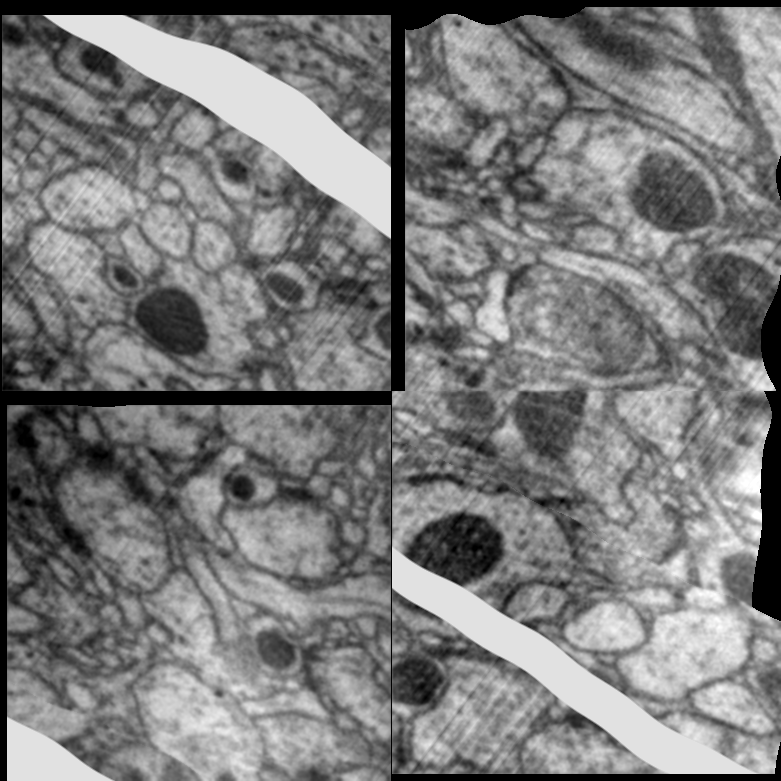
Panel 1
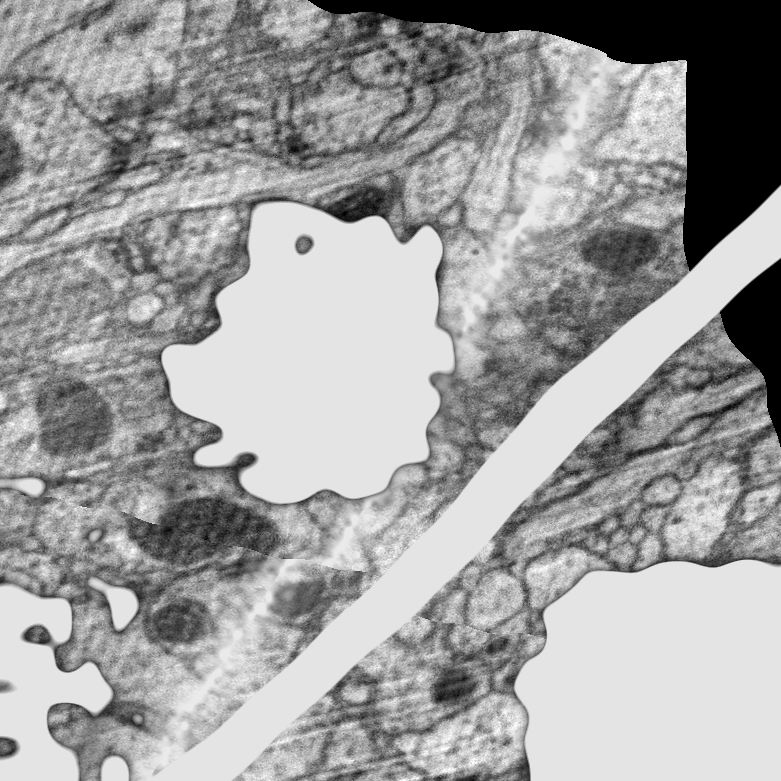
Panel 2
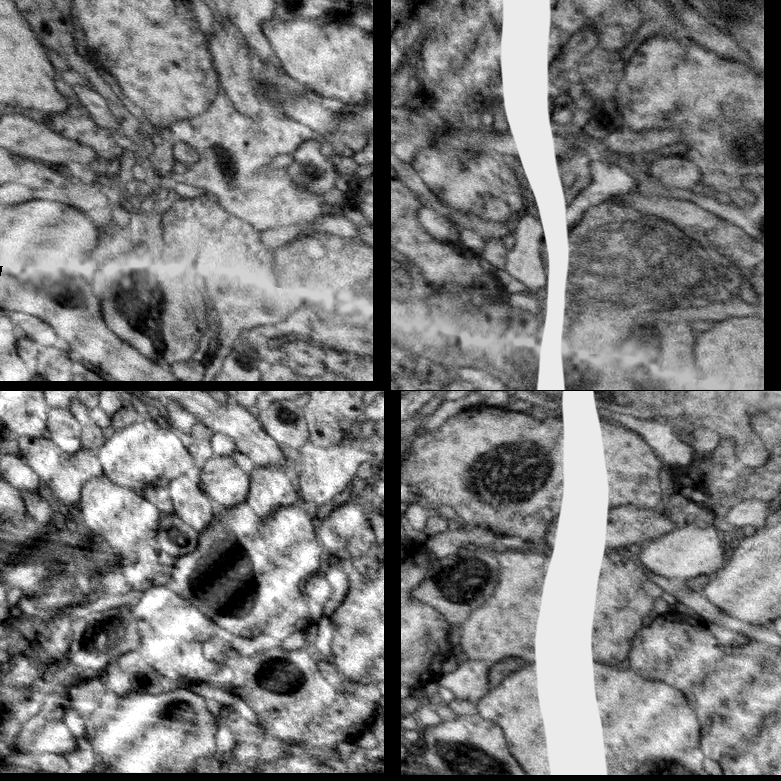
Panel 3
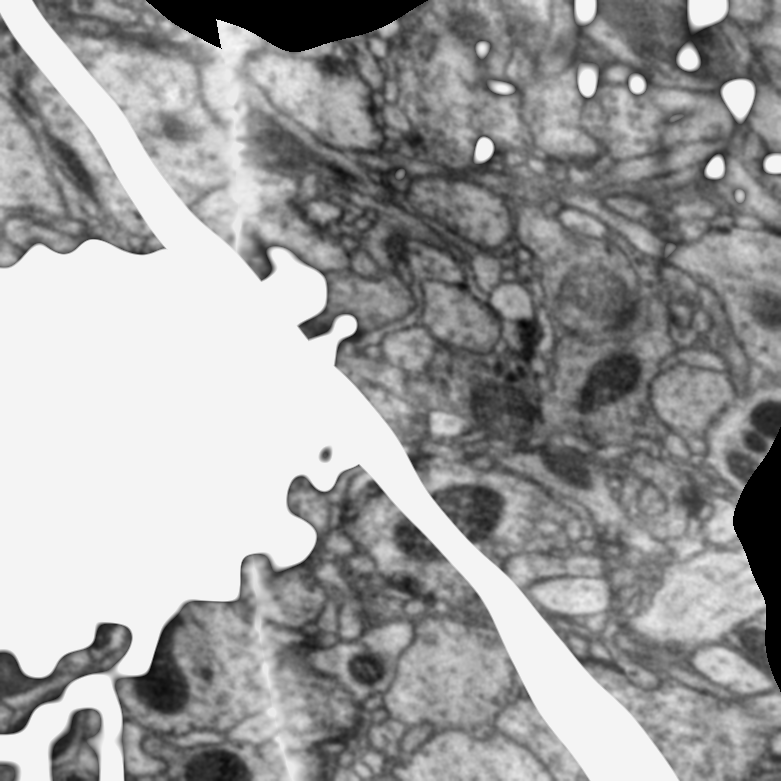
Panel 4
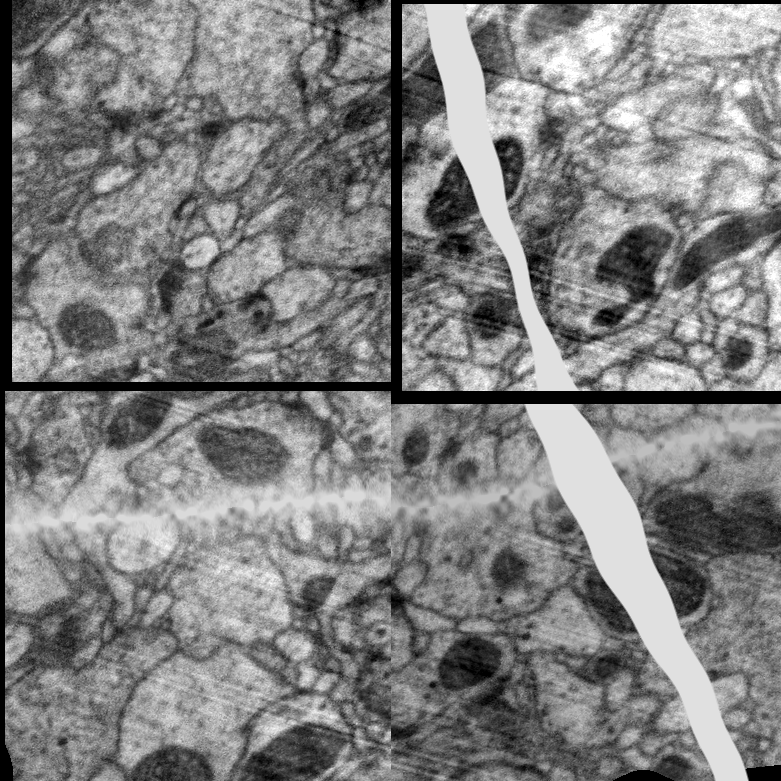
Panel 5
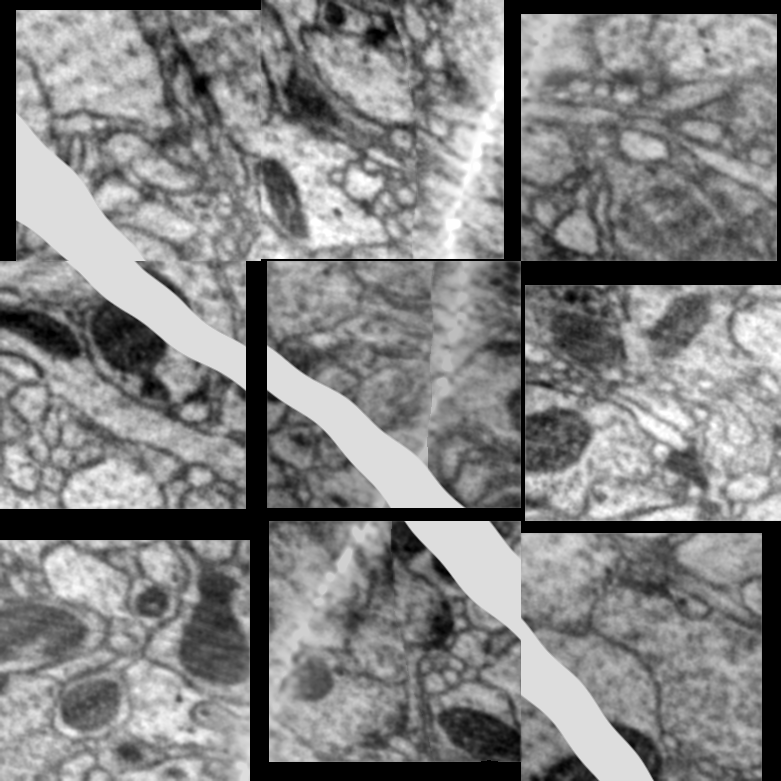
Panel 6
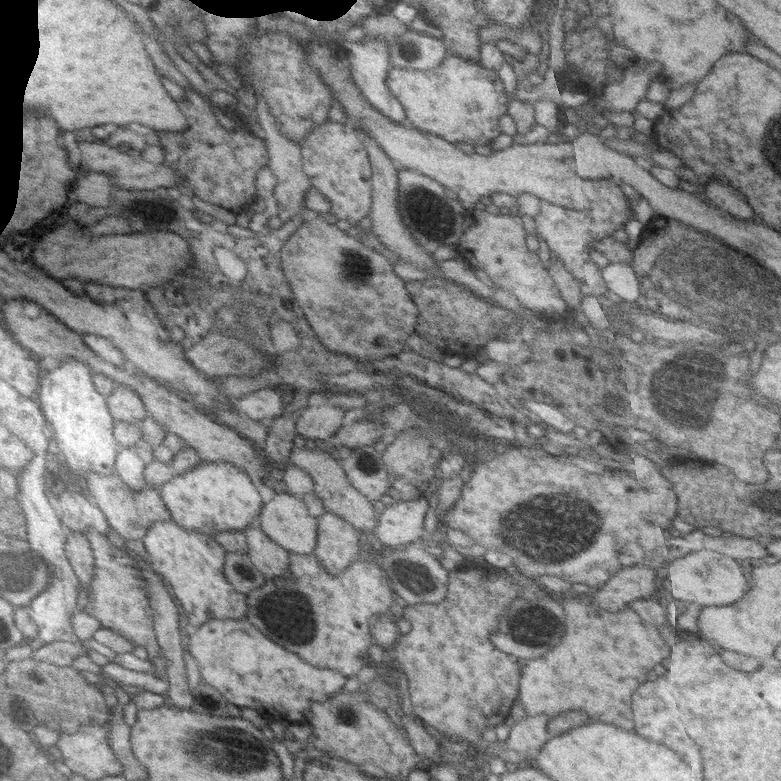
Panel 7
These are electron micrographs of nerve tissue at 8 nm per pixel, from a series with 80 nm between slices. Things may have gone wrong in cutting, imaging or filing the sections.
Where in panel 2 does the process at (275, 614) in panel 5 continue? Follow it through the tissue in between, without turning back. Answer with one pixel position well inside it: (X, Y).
(103, 649)

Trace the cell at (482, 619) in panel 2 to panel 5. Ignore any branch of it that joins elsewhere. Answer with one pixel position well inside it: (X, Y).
(515, 453)

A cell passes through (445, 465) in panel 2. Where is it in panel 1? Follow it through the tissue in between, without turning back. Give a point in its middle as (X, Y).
(194, 131)

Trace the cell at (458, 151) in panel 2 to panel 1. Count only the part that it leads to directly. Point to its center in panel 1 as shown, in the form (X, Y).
(179, 606)

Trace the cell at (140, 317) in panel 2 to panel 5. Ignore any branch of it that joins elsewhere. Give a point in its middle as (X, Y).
(201, 252)

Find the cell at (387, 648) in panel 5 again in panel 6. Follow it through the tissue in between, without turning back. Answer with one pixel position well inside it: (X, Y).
(394, 640)

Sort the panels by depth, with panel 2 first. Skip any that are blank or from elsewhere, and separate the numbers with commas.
2, 7, 1, 3, 6, 4, 5

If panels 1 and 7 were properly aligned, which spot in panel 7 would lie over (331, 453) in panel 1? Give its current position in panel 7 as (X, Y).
(498, 25)

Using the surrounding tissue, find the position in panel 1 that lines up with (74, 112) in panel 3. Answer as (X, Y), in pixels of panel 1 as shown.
(48, 588)

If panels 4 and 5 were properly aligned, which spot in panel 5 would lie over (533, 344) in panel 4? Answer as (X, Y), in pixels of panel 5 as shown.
(173, 296)

